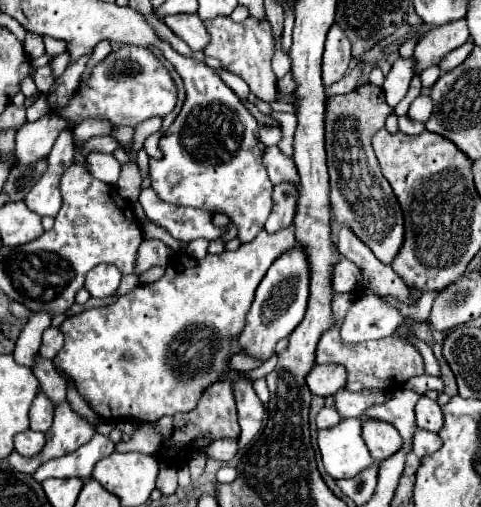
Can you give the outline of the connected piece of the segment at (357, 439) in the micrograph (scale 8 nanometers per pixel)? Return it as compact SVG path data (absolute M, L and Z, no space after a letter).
M343 419L333 429L321 429L317 443L323 465L333 479L351 479L373 465L371 453L361 437L359 419Z

